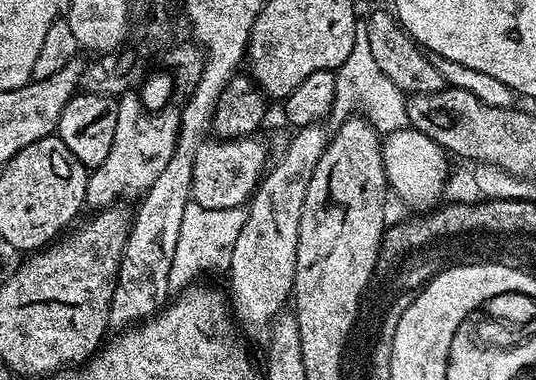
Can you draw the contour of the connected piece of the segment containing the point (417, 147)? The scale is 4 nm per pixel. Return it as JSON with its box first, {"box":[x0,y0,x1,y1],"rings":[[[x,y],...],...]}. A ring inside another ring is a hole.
{"box":[382,129,448,211],"rings":[[[411,129],[397,130],[382,142],[382,166],[386,172],[386,184],[407,205],[410,211],[429,211],[439,204],[442,184],[446,181],[448,154],[428,135]]]}

